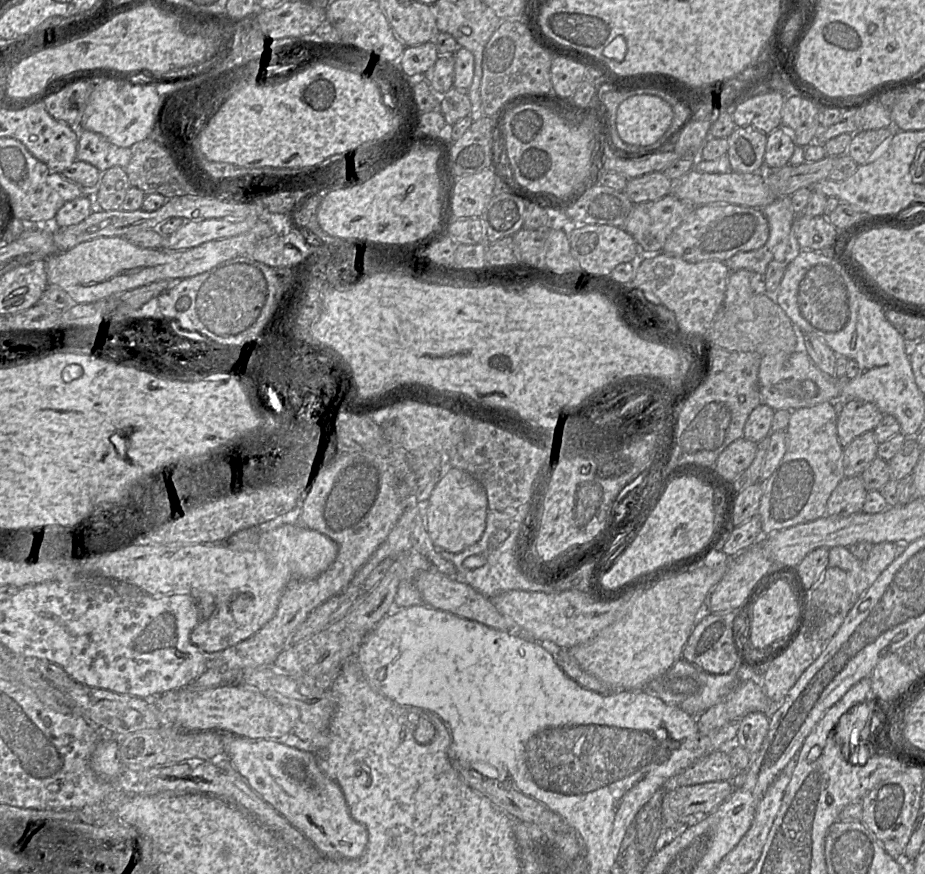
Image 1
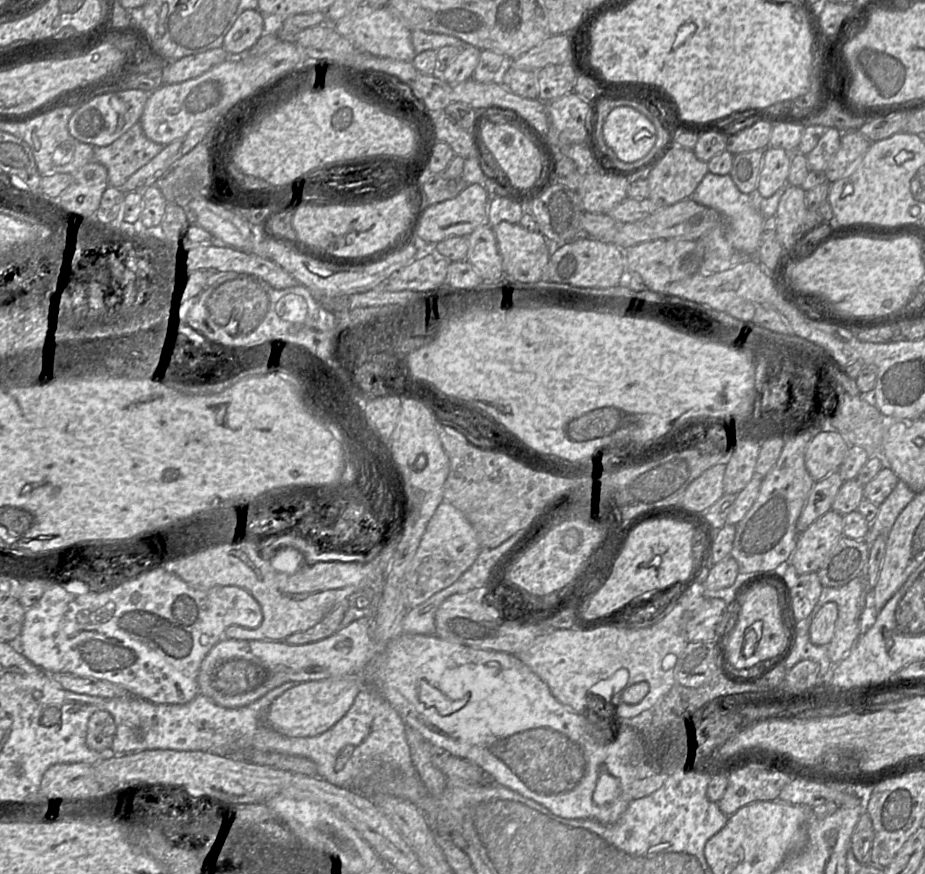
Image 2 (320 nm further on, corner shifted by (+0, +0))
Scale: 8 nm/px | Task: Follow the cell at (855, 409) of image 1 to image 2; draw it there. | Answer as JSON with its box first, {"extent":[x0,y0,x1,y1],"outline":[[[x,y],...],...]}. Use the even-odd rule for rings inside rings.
{"extent":[805,431,856,482],"outline":[[[820,431],[817,433],[809,442],[805,453],[805,467],[813,480],[817,482],[830,473],[837,472],[851,446],[856,445],[848,445],[836,431]]]}

